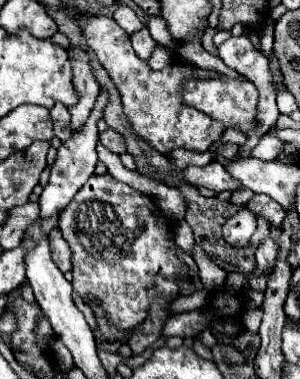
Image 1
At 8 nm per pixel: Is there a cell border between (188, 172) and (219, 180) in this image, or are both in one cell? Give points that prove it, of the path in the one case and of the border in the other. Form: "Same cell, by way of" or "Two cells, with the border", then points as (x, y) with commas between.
Same cell, by way of (203, 173)

